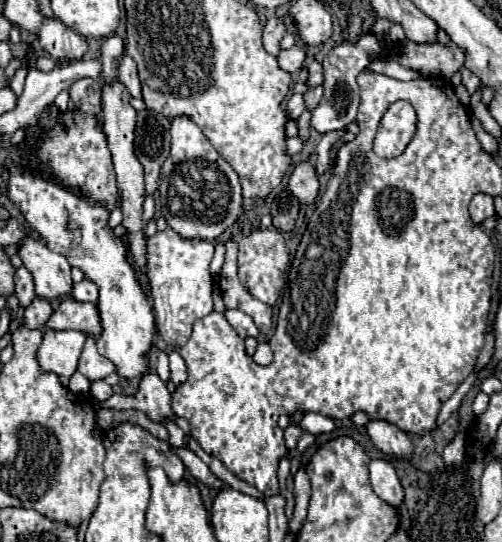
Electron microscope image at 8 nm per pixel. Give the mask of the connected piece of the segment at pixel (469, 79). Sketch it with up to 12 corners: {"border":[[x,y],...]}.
{"border":[[462,68],[462,84],[472,92],[480,84],[478,76],[468,68]]}

